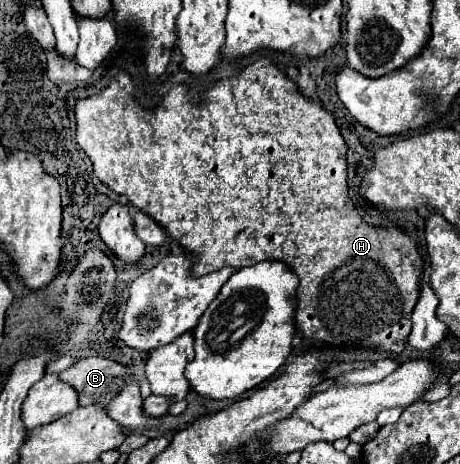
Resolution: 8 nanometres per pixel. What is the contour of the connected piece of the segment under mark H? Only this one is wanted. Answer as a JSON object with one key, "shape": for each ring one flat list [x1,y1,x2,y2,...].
{"shape":[[260,56,252,64,240,68,234,76,214,82,212,88,208,90,194,90,188,84,176,84,164,94,164,98,154,110,140,106,140,102,134,98,132,92,136,84,132,82,132,76,126,70,120,70,118,74,110,78,108,86,96,96,76,100,76,106,74,106,74,114,78,122,76,140,80,148,90,156,94,164,94,174,100,178,100,182,104,182,116,194,126,194,134,208,152,216,158,224,166,228,172,240,178,240,186,250,198,256,198,264,192,270,194,276,210,274,214,270,220,270,222,266,232,266,238,270,238,268,250,266,250,260,252,262,284,260,300,278,296,328,302,332,306,340,312,340,312,344,334,344,334,346,344,346,344,344,376,346,392,354,400,354,404,350,404,342,412,328,410,314,420,296,422,258,416,250,414,240,406,234,406,230,398,226,386,226,386,228,376,226,374,228,372,224,364,222,364,218,354,208,348,196,348,180,346,180,346,150,348,148,334,122,334,114,328,108,324,108,322,102,302,96,302,92,298,90,298,84,290,80,268,56]]}

